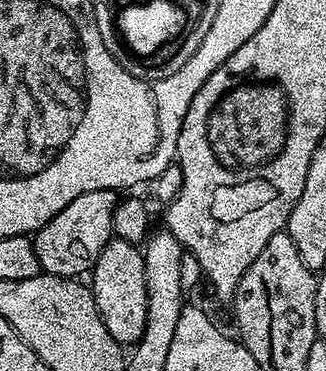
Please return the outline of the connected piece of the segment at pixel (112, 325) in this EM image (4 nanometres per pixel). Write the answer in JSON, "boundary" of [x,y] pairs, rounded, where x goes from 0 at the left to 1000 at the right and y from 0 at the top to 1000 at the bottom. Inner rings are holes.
{"boundary":[[[350,639],[304,679],[279,730],[279,779],[304,852],[353,919],[414,927],[451,873],[451,755],[439,733],[439,682],[411,655]]]}

